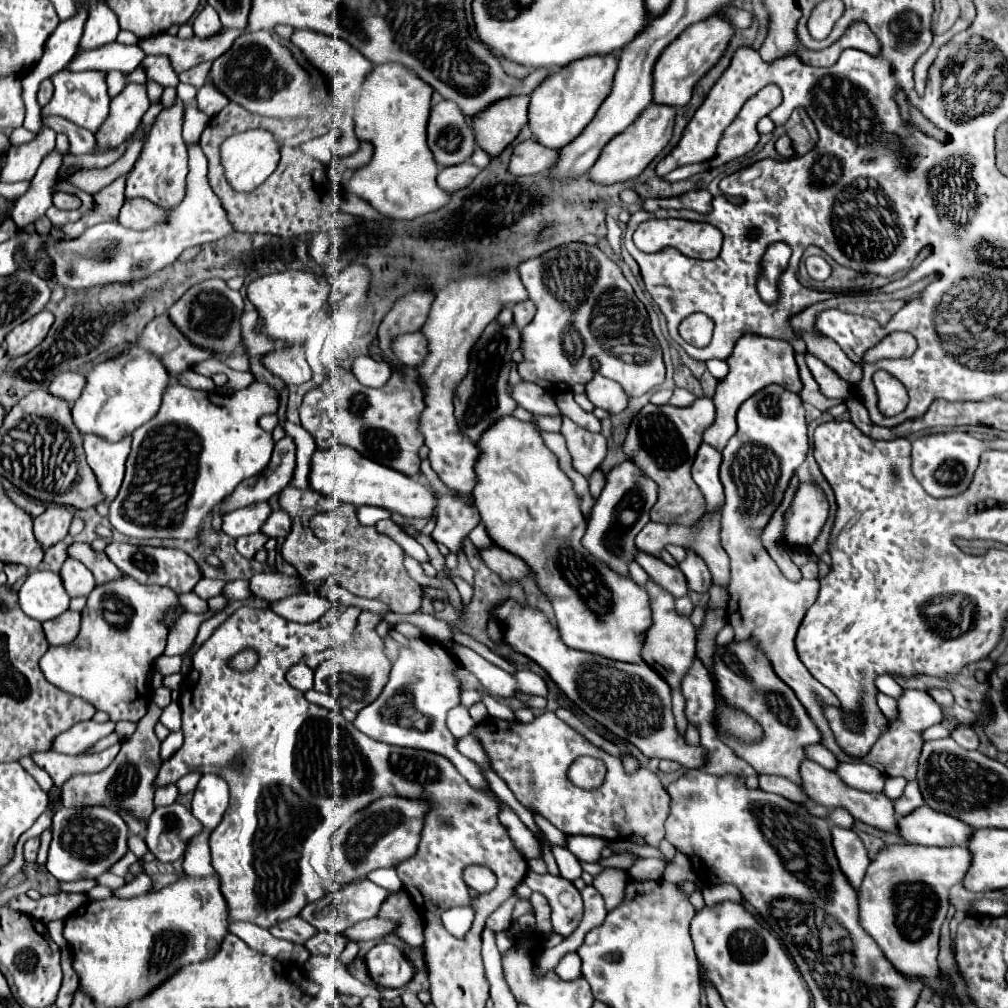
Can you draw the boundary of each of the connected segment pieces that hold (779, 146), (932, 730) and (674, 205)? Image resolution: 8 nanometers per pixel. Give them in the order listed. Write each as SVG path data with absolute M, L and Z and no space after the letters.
M781 135L781 137L777 139L777 143L775 143L775 149L777 149L777 153L779 153L781 157L793 157L793 155L795 155L793 143L791 143L791 139L789 139L787 135Z
M939 723L939 725L933 725L933 727L929 727L927 731L923 731L925 733L925 741L929 741L929 739L943 739L943 737L949 737L951 735L951 731L943 725L943 723Z
M692 190L681 197L671 199L645 199L641 207L645 211L657 211L657 209L693 209L697 213L709 213L713 196L708 190Z

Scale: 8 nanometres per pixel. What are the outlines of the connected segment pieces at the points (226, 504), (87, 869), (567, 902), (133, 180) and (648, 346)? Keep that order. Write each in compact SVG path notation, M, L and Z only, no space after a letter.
M283 437L281 441L275 443L267 469L261 471L261 475L245 479L245 483L237 485L237 489L219 505L219 509L229 513L233 509L247 507L249 503L269 501L273 495L277 495L283 487L291 483L293 467L295 467L295 443L291 437Z
M59 807L53 815L51 833L47 871L59 881L97 879L127 853L129 829L117 811L109 807Z
M533 871L527 873L525 883L533 891L547 897L553 909L551 913L553 933L561 937L571 935L583 917L583 901L579 891L573 887L573 883L555 875L539 875Z
M177 99L177 103L171 109L163 109L157 121L151 127L151 133L143 145L143 151L133 165L133 171L127 179L125 199L147 199L161 207L163 211L169 211L181 203L187 189L187 151L185 141L181 137L181 123L183 123L183 103Z
M573 241L553 247L539 257L523 261L519 265L519 275L525 289L529 291L529 299L537 305L537 313L533 321L521 331L523 361L517 365L521 379L537 383L549 393L567 391L575 383L585 385L589 383L589 379L593 379L589 361L591 357L597 357L601 363L599 373L607 379L617 381L629 397L641 397L665 381L665 363L663 363L661 347L655 335L651 333L645 305L633 293L633 287L623 277L619 265L611 261L597 245Z

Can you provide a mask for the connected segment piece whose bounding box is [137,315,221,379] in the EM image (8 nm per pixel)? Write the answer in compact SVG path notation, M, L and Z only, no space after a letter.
M159 315L157 319L153 319L149 323L149 327L145 327L141 337L137 339L137 345L159 355L163 359L165 367L169 367L167 371L173 379L179 373L191 369L197 361L205 361L205 359L211 359L211 357L221 359L219 355L213 355L205 349L191 345L181 335L181 331L169 321L167 315Z

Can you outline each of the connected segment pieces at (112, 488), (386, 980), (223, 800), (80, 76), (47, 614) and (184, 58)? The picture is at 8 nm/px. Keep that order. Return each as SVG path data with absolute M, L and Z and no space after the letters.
M99 435L83 437L87 463L93 469L103 495L107 497L107 501L111 501L113 495L117 495L123 481L125 461L131 451L131 435L125 435L125 439L119 439L117 443L109 443Z
M379 943L367 953L367 967L371 977L381 987L393 987L399 989L407 985L417 969L411 959L407 959L395 945L391 943Z
M203 775L193 795L193 815L205 823L207 829L215 829L227 809L229 791L227 783L217 775Z
M63 71L63 73L55 73L51 81L55 85L55 93L53 93L53 101L49 101L43 107L43 115L65 117L75 125L95 133L105 121L105 115L109 113L111 99L107 95L107 71L81 71L81 73Z
M33 571L19 589L19 605L25 615L37 621L49 621L69 609L67 595L59 573Z
M223 29L219 35L211 39L179 39L177 35L157 35L139 41L139 47L145 51L145 55L165 55L171 61L173 71L179 75L181 71L187 71L203 61L215 61L221 53L225 53L231 43L245 31L237 29Z

